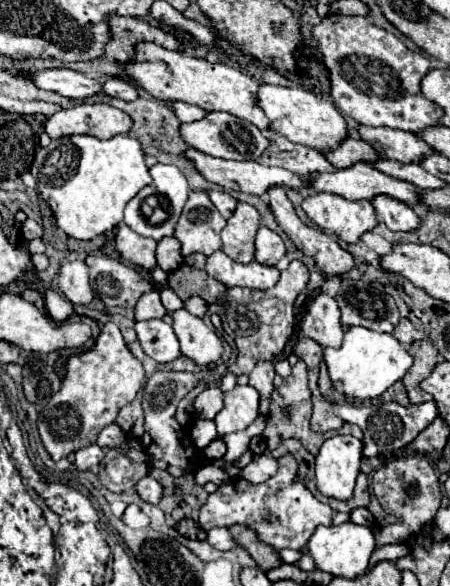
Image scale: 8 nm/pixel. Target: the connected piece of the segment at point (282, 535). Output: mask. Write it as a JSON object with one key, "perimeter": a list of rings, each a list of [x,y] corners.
{"perimeter":[[[292,454],[278,458],[278,470],[272,478],[262,484],[248,484],[246,480],[230,480],[222,484],[214,494],[208,496],[208,502],[200,508],[200,526],[210,530],[214,526],[234,526],[246,524],[254,528],[262,542],[274,546],[276,550],[290,548],[302,550],[318,526],[332,524],[334,510],[328,504],[322,504],[314,494],[298,480],[298,464]]]}

